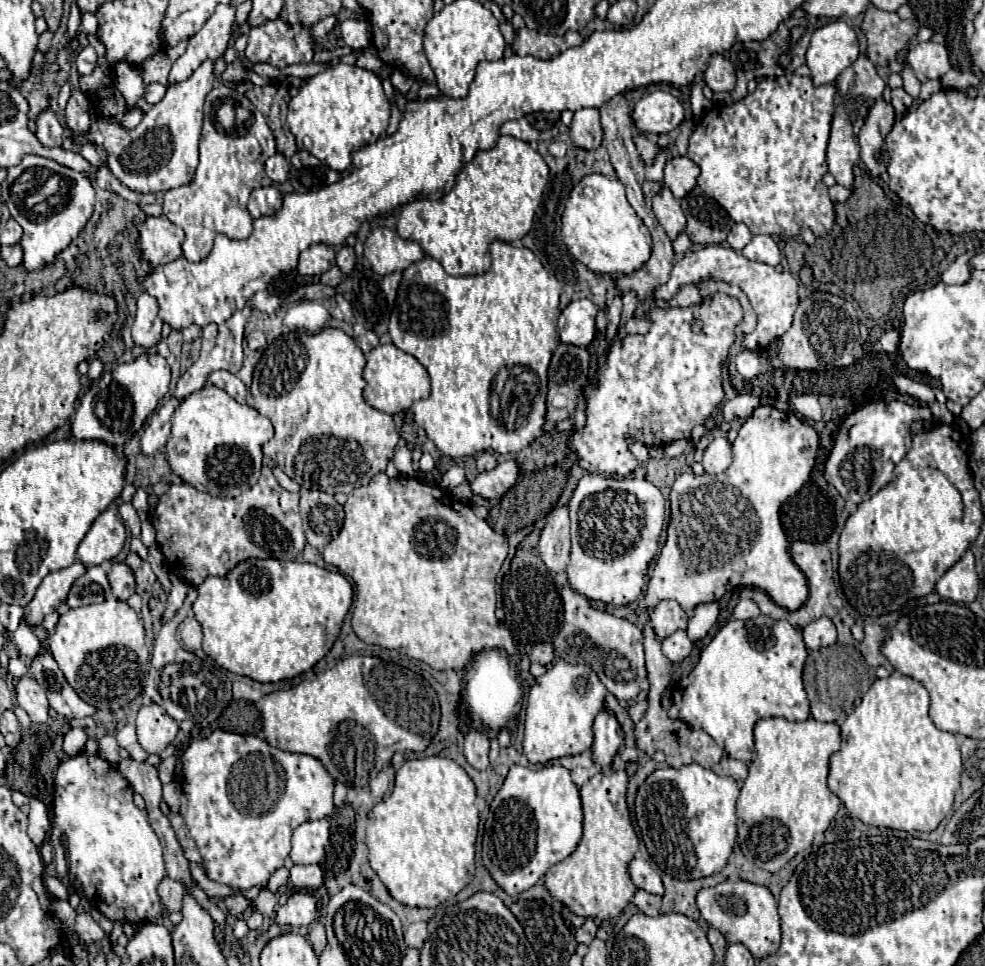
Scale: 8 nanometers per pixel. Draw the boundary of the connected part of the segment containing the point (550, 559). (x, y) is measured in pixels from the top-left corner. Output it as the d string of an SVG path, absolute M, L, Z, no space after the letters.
M555 506L547 514L547 524L541 532L539 554L545 566L553 572L563 572L569 562L569 508Z

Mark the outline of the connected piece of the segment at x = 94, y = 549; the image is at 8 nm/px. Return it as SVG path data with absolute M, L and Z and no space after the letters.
M107 508L97 516L77 548L77 556L85 566L97 566L113 560L125 544L125 524L115 508Z

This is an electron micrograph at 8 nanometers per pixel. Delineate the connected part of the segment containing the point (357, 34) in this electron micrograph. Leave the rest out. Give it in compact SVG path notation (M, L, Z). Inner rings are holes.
M345 20L341 22L341 38L345 46L351 50L361 50L371 44L371 26L367 22L357 22L357 20Z

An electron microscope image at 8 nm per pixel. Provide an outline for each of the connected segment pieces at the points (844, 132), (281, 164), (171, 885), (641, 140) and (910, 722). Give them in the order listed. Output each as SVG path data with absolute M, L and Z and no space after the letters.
M861 54L851 66L849 70L845 70L839 78L837 78L837 96L835 96L835 114L833 114L833 124L831 124L831 138L829 138L829 146L827 146L827 166L829 172L833 174L833 178L843 184L845 188L853 188L853 166L859 160L859 144L857 144L857 126L853 126L853 122L863 122L869 110L869 104L873 104L885 88L885 82L879 78L875 64Z
M275 154L275 156L271 156L271 158L265 162L265 172L267 172L267 176L269 176L275 184L281 184L281 182L287 180L289 162L287 162L281 154Z
M165 876L159 884L159 896L161 896L161 902L165 906L167 912L175 912L175 910L181 910L181 898L183 898L183 892L185 892L185 886L179 884L177 880L171 880L169 876Z
M647 134L635 136L635 146L637 146L637 152L639 152L639 156L641 156L641 160L645 164L651 164L653 158L655 158L655 154L659 152L659 146L657 146L655 138L647 136Z
M893 672L889 678L877 678L873 682L873 686L869 688L869 692L863 696L861 704L845 718L845 722L841 724L841 750L837 754L831 756L831 766L829 766L829 790L833 794L837 794L843 802L843 806L849 810L851 816L859 818L861 822L869 824L869 826L877 826L877 828L891 828L891 830L903 830L903 832L931 832L935 830L941 820L947 816L947 812L951 810L953 806L953 800L955 800L955 794L959 790L959 776L961 776L961 768L963 768L963 762L961 762L961 752L959 752L959 746L957 746L957 740L953 734L949 732L941 732L935 728L935 724L931 722L929 718L929 692L927 688L901 674L901 672Z

